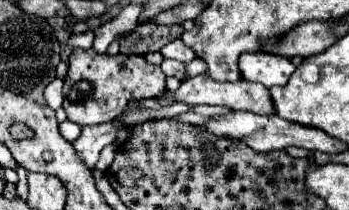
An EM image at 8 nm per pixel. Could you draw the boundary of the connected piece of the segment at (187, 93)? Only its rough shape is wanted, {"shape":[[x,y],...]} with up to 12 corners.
{"shape":[[196,75],[164,95],[178,103],[274,113],[270,93],[248,81]]}

